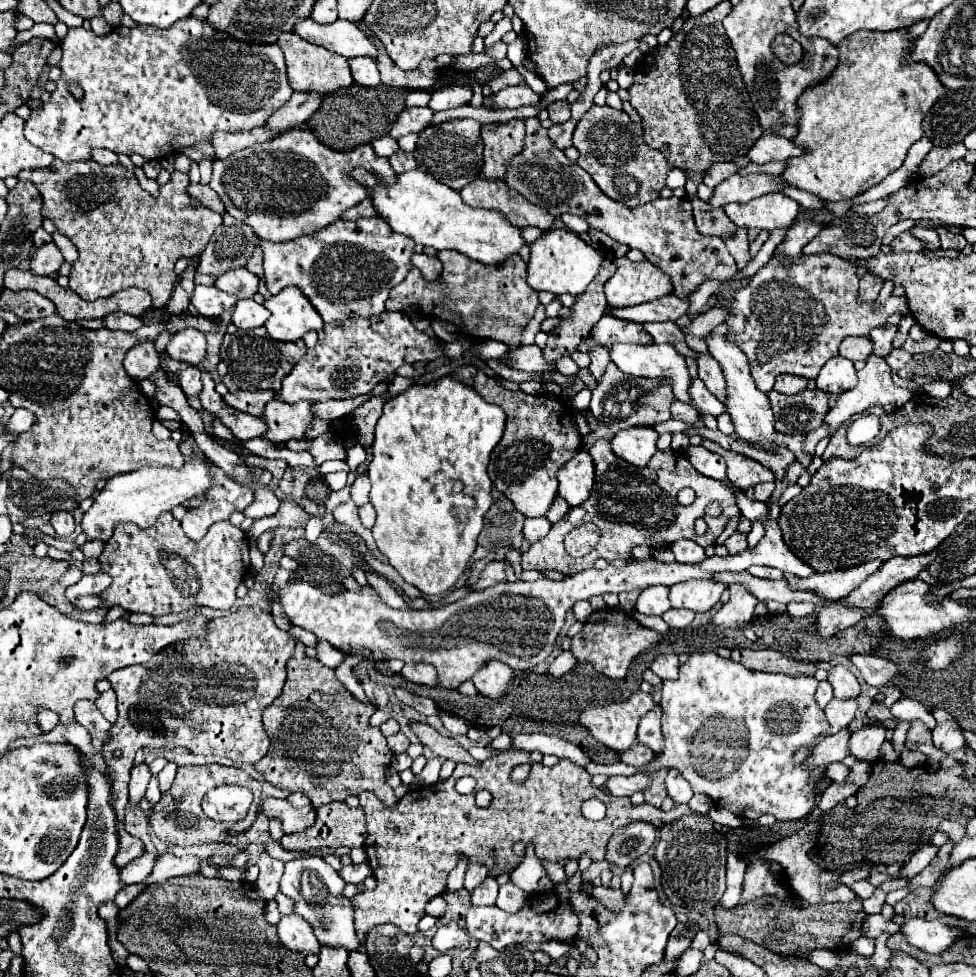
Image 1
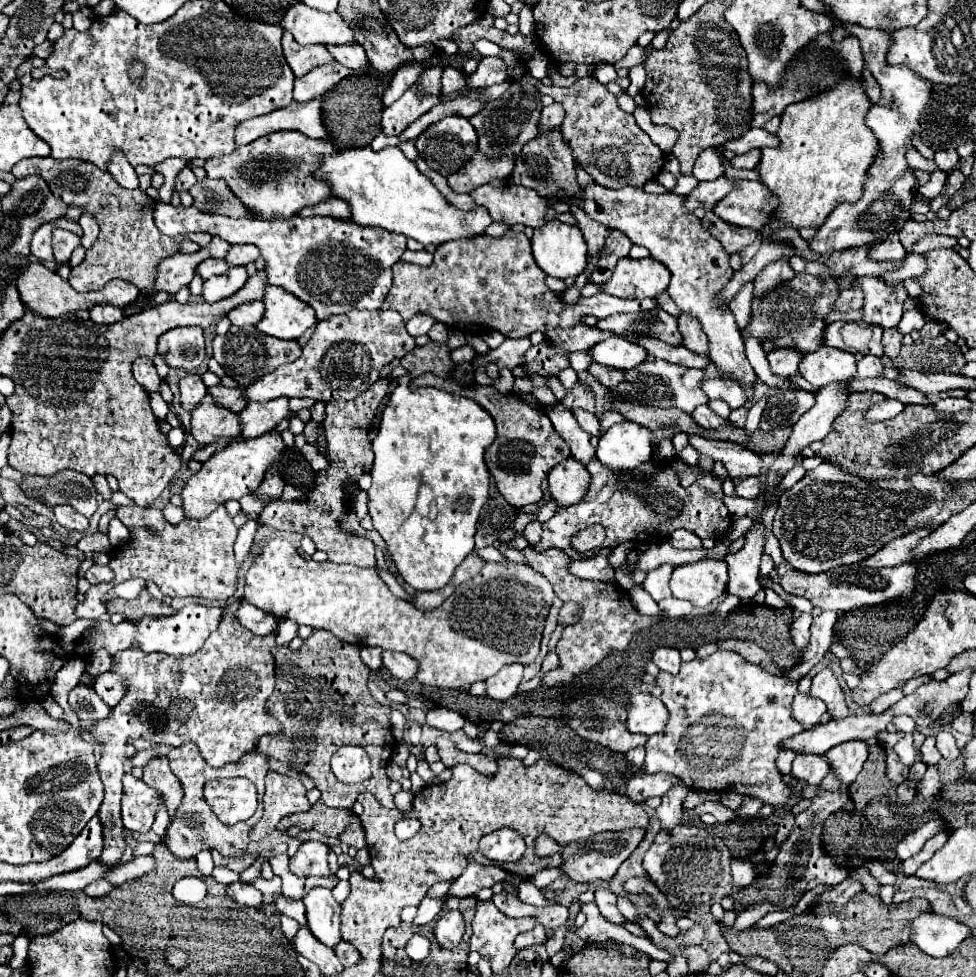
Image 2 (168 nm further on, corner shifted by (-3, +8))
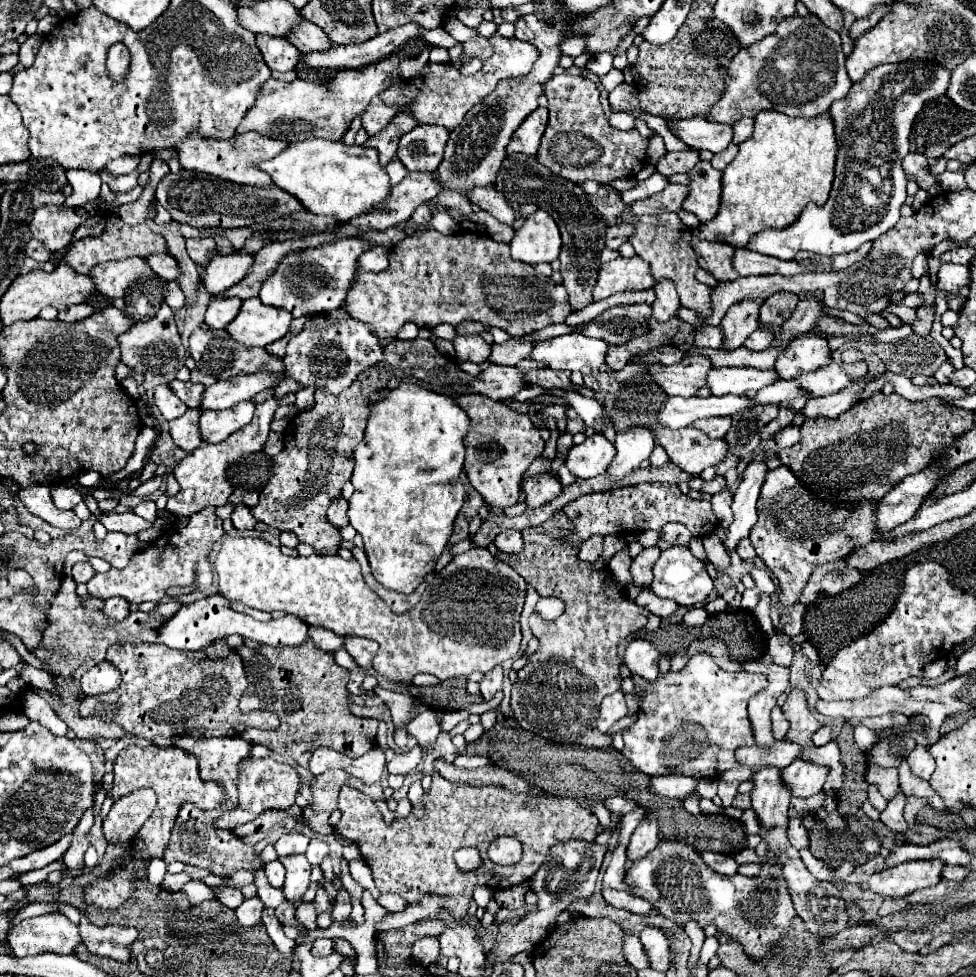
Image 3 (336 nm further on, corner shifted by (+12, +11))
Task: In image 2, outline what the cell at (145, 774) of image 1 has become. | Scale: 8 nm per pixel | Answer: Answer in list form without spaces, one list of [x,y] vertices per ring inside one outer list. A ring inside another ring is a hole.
[[[125,773],[123,777],[123,825],[129,831],[147,833],[153,825],[159,793],[143,783],[143,779]]]

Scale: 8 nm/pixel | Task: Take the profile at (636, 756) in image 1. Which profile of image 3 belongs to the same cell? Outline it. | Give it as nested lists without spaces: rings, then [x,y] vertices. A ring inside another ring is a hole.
[[[558,510],[544,524],[522,530],[524,548],[518,554],[496,552],[496,558],[512,564],[542,598],[554,596],[566,604],[564,614],[556,620],[546,622],[538,614],[530,616],[530,630],[538,638],[538,650],[530,656],[530,664],[518,670],[518,680],[512,684],[510,708],[520,728],[552,742],[608,748],[612,736],[598,732],[596,712],[604,696],[621,688],[618,644],[642,629],[650,612],[628,602],[628,592],[616,586],[602,558],[594,564],[576,558],[580,546],[566,542],[566,536],[572,532],[574,524]]]

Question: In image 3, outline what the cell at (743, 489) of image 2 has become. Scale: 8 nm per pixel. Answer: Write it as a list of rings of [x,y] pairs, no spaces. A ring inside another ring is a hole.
[[[716,476],[714,480],[704,482],[704,484],[702,484],[702,488],[700,488],[700,492],[702,492],[702,494],[716,494],[716,492],[720,492],[724,486],[726,486],[724,476]]]

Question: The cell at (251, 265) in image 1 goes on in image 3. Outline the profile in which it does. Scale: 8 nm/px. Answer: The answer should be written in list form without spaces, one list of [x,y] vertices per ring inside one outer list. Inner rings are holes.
[[[188,238],[188,240],[186,240],[186,252],[188,252],[188,256],[190,256],[192,260],[200,262],[200,274],[206,272],[206,266],[208,266],[208,262],[210,262],[208,252],[210,252],[212,248],[216,248],[216,244],[214,244],[212,238]]]

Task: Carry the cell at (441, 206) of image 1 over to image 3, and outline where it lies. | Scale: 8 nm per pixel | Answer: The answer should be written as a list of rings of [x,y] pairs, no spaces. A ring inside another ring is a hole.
[[[306,138],[300,142],[288,142],[288,146],[272,160],[258,162],[256,168],[264,170],[272,182],[300,200],[300,204],[324,216],[336,216],[346,222],[382,204],[390,194],[390,180],[384,168],[378,164],[378,152],[364,146],[346,146],[324,138]]]

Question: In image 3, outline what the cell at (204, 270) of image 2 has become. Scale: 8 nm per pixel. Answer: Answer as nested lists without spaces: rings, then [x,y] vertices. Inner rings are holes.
[[[162,252],[150,254],[150,256],[146,256],[146,262],[148,262],[150,268],[152,268],[162,280],[166,280],[166,282],[170,282],[170,280],[176,276],[176,262],[174,262],[172,256],[168,256],[168,254],[162,254]]]

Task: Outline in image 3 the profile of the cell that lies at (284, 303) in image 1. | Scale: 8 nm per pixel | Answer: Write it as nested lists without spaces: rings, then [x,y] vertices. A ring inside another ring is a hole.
[[[248,298],[242,302],[238,316],[226,326],[226,332],[246,348],[264,348],[280,340],[288,332],[290,322],[292,316],[288,312],[260,304],[258,298]]]

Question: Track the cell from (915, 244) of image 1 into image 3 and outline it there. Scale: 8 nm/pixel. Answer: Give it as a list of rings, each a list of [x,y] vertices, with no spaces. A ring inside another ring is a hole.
[[[864,244],[862,248],[854,250],[854,252],[846,254],[846,256],[834,256],[834,258],[830,258],[830,262],[832,262],[832,270],[844,270],[844,268],[852,266],[854,262],[862,260],[862,258],[866,256],[866,252],[868,252],[868,250],[870,250],[870,246],[868,246],[868,244]]]

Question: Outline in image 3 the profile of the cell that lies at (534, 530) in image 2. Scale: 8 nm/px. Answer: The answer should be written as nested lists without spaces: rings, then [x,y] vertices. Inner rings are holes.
[[[504,530],[494,538],[494,546],[500,552],[508,552],[508,554],[516,554],[522,548],[522,536],[518,530]]]

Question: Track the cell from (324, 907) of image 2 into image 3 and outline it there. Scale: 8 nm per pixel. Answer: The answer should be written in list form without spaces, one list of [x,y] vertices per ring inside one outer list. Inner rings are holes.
[[[296,854],[296,856],[284,856],[280,858],[280,862],[286,868],[286,884],[284,884],[284,894],[286,898],[294,904],[300,906],[302,904],[302,894],[306,892],[306,888],[310,886],[310,862],[306,860],[304,854]]]

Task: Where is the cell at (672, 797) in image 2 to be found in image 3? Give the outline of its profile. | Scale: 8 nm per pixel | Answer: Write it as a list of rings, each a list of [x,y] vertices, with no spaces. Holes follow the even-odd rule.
[[[644,818],[638,828],[632,834],[632,840],[628,844],[628,860],[640,860],[644,858],[648,852],[652,852],[656,848],[656,844],[660,842],[658,838],[658,820],[656,818]]]

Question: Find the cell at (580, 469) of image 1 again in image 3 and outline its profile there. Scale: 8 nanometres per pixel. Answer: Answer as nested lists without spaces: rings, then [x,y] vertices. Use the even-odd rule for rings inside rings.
[[[542,474],[540,478],[526,478],[522,484],[522,492],[526,494],[528,510],[532,510],[552,502],[562,492],[562,484],[552,474]]]

